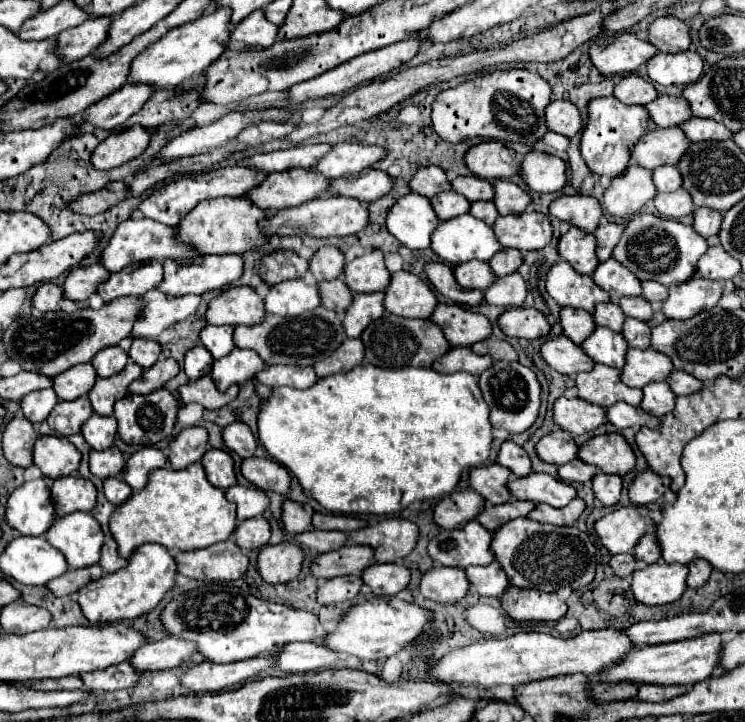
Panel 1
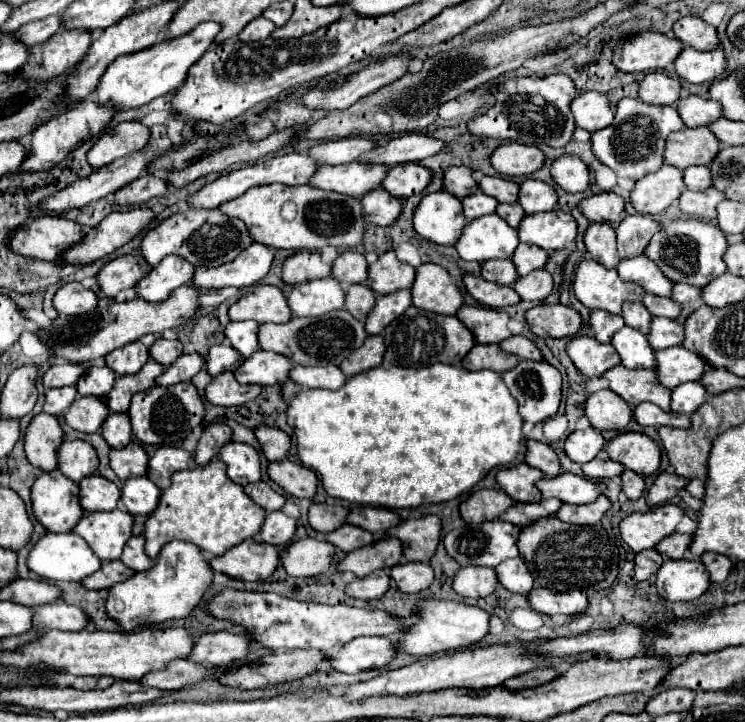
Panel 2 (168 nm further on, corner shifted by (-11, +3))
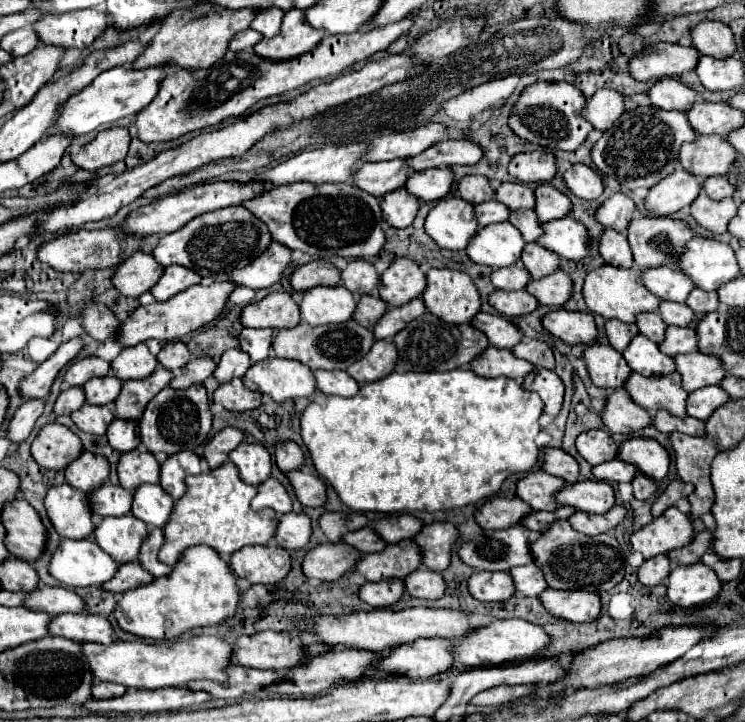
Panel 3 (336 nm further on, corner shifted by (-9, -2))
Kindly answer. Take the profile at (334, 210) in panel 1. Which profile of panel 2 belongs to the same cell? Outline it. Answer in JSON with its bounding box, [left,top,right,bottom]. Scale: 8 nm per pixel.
[361,188,401,226]

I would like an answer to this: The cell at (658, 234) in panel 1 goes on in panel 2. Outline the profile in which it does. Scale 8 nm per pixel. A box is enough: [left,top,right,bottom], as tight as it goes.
[645,218,727,288]

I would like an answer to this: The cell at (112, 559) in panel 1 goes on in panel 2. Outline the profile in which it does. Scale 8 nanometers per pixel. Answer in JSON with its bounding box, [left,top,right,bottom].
[121,516,153,572]

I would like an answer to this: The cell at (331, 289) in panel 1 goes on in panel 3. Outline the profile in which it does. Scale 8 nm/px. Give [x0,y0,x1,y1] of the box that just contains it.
[353,295,387,329]

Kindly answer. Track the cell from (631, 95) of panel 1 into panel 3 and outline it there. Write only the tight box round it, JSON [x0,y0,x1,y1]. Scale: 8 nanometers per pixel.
[649,77,697,113]

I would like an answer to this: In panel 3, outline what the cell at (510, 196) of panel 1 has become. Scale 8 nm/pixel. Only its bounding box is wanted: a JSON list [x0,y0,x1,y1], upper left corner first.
[535,183,571,223]

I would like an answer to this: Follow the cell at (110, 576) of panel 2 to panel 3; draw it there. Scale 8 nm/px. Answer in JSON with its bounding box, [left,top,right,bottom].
[103,561,155,593]

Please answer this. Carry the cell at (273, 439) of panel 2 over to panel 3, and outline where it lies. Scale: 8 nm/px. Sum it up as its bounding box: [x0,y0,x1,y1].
[275,441,305,473]

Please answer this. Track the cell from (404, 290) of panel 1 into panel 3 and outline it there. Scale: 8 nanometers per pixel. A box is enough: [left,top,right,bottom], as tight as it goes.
[423,269,481,325]

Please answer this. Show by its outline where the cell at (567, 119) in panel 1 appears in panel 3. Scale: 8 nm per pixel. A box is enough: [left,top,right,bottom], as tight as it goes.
[583,89,625,131]

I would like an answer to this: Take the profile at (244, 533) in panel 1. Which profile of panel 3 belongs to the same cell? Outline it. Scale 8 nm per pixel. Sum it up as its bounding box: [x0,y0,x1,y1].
[275,513,311,549]

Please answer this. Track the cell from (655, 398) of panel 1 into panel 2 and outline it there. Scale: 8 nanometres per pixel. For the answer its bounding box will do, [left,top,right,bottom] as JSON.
[671,382,707,416]

